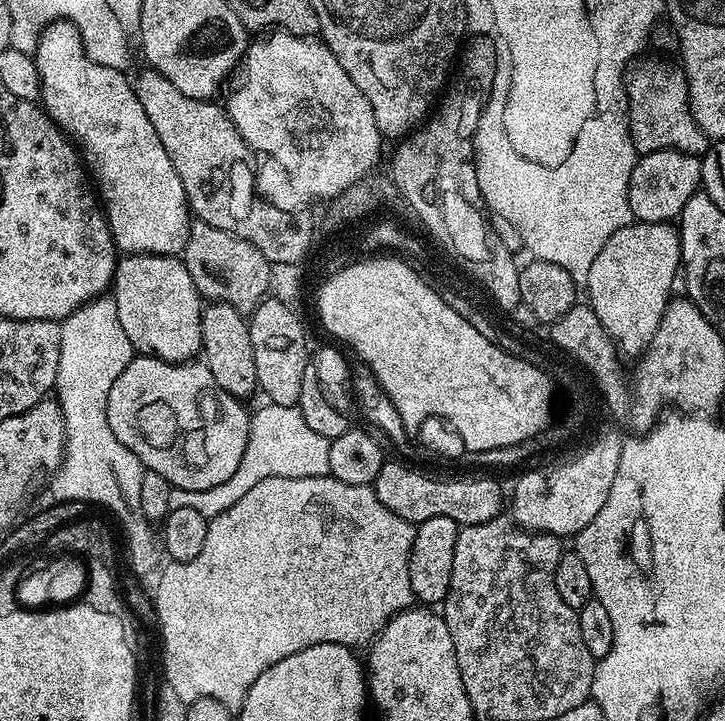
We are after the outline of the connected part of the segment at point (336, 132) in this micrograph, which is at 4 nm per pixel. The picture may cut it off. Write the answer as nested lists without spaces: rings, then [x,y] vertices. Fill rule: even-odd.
[[[283,30],[273,31],[269,36],[272,36],[269,40],[256,38],[249,43],[244,59],[230,77],[226,103],[228,119],[234,122],[249,149],[253,153],[261,152],[272,163],[268,176],[284,183],[289,209],[297,210],[315,200],[332,201],[352,183],[369,175],[380,160],[382,137],[378,122],[374,122],[374,110],[370,110],[366,94],[350,82],[350,74],[342,70],[342,62],[334,58],[323,39],[295,36]]]

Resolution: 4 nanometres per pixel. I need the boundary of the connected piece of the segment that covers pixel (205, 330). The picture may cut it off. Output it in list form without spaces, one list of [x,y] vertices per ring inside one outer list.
[[[209,303],[202,311],[202,362],[214,374],[214,382],[234,397],[245,398],[257,391],[258,370],[254,370],[254,346],[250,342],[250,330],[245,313],[229,304]]]

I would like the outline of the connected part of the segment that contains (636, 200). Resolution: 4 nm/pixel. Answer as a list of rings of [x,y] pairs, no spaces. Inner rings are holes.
[[[658,150],[643,153],[630,174],[628,197],[633,221],[641,224],[667,224],[679,217],[682,206],[690,202],[693,194],[701,191],[701,157],[678,150]]]

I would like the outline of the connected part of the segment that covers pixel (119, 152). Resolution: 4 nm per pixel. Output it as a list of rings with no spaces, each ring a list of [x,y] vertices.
[[[56,20],[46,25],[40,41],[36,43],[34,59],[40,75],[42,107],[60,131],[83,153],[83,163],[98,189],[117,253],[180,256],[188,241],[190,227],[186,190],[182,190],[182,178],[178,178],[174,166],[170,166],[170,158],[166,158],[166,149],[162,147],[162,138],[158,138],[150,118],[146,118],[146,110],[142,110],[142,102],[138,102],[136,89],[129,77],[127,80],[121,69],[102,66],[90,59],[84,53],[78,30],[67,20]]]

